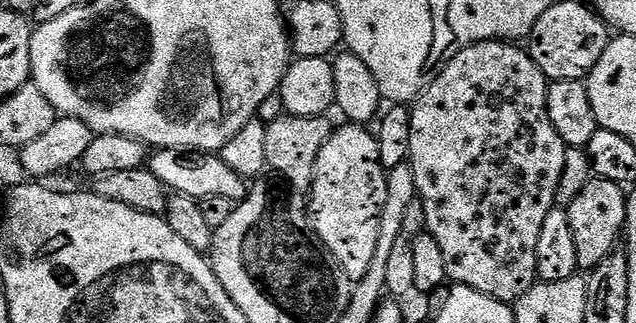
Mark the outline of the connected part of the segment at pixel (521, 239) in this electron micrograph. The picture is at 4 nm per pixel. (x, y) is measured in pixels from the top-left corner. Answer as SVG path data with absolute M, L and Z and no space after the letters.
M508 40L479 42L458 52L458 56L454 56L454 60L446 64L443 72L430 83L428 89L411 107L408 161L412 164L418 199L425 205L428 226L426 233L438 240L438 248L442 248L442 260L446 260L446 272L455 285L469 286L486 296L494 296L500 302L509 304L516 303L522 295L530 292L530 288L538 281L538 236L542 233L546 216L550 216L556 206L558 180L562 180L562 164L566 164L566 152L569 149L564 145L562 136L558 136L554 124L550 124L550 112L546 104L549 85L548 77L544 75L542 68L538 68L538 64L534 64L523 45L513 44Z

